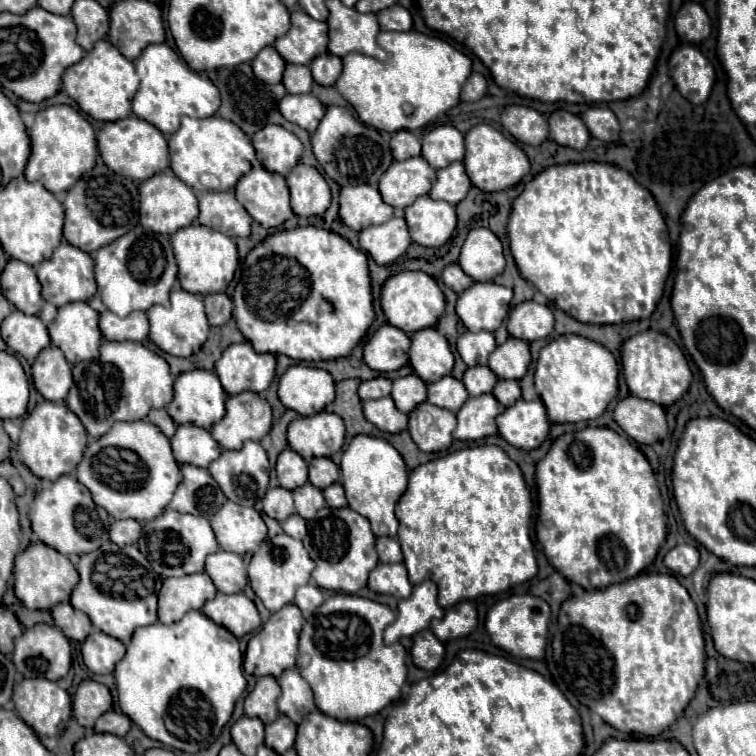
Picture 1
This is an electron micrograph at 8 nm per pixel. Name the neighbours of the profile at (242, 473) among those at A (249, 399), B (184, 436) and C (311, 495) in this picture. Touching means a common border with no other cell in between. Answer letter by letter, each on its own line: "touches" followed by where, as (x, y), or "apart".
A: touches (242, 445)
B: touches (215, 458)
C: apart

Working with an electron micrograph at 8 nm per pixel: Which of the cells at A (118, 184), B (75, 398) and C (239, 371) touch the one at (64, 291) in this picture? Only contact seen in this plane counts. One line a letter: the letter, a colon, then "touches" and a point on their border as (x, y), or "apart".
A: touches (76, 247)
B: apart
C: apart

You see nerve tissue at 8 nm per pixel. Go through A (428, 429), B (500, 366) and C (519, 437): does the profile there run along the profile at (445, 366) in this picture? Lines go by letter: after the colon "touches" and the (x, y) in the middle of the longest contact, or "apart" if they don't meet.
A: apart
B: apart
C: apart

